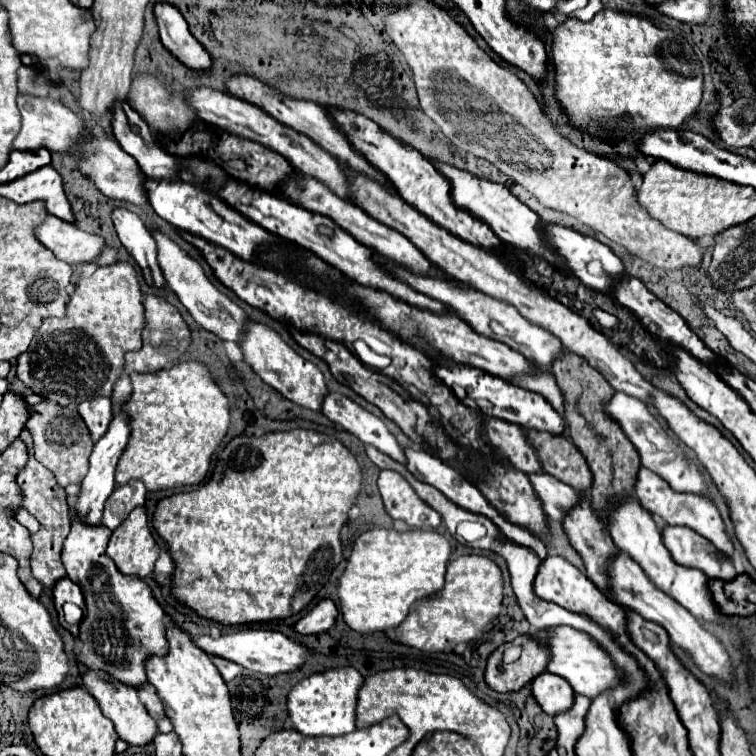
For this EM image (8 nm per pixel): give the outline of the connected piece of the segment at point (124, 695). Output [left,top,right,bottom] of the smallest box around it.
[81,670,159,746]

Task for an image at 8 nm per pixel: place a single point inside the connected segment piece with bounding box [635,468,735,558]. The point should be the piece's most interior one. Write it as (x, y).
(695, 512)

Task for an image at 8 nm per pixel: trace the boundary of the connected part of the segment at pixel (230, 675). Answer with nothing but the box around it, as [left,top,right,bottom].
[213,658,241,682]

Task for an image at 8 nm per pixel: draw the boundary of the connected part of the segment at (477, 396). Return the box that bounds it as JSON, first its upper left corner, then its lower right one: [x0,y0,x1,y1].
[435,364,565,434]

